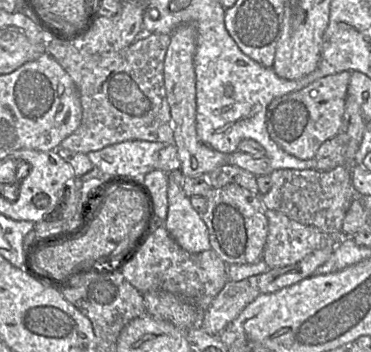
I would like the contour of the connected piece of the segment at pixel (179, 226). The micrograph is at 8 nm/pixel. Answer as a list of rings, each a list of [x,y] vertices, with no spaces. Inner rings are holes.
[[[180,169],[168,173],[168,212],[163,225],[182,249],[200,253],[211,249],[208,229],[182,189],[183,177]]]

